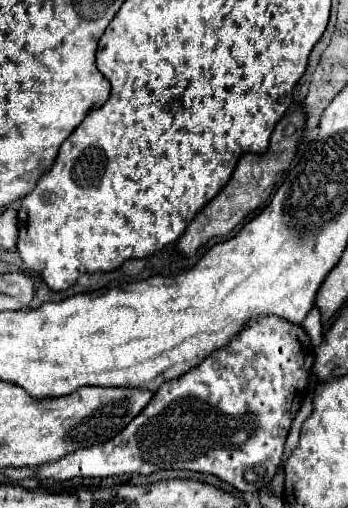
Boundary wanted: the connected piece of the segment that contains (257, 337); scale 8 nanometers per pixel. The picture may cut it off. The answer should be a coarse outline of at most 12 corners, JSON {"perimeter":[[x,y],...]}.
{"perimeter":[[251,320],[113,440],[35,478],[183,468],[265,488],[313,346]]}

